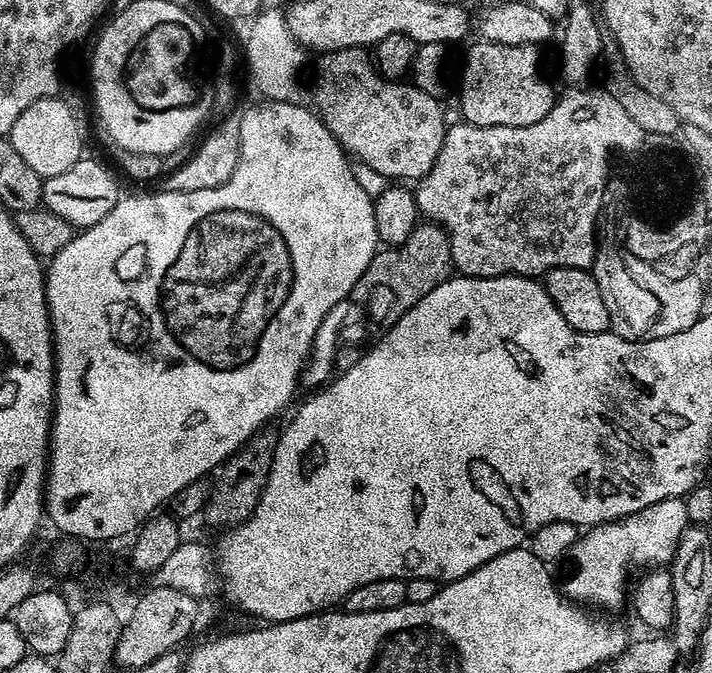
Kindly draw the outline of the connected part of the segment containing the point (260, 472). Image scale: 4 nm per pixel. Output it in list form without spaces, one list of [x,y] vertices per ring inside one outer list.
[[[265,426],[255,432],[235,454],[222,465],[214,483],[211,485],[208,502],[204,505],[203,519],[208,519],[219,530],[227,530],[244,520],[250,518],[250,514],[258,506],[262,498],[262,490],[266,486],[266,478],[270,474],[270,466],[276,449],[277,429]]]

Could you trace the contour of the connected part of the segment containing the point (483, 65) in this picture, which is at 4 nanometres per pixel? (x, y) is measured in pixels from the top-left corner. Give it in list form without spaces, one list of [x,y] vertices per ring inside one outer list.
[[[476,42],[476,45],[468,52],[464,60],[464,73],[460,76],[460,112],[465,121],[478,126],[534,126],[534,122],[542,122],[546,114],[556,105],[557,93],[552,93],[552,88],[540,77],[540,52],[541,49],[534,44],[523,44],[522,46],[506,46],[505,44],[489,44],[487,42]]]

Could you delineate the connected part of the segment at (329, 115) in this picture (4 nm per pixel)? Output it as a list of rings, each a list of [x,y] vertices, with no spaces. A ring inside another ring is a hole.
[[[343,48],[337,52],[325,52],[317,60],[320,61],[316,64],[314,108],[345,153],[351,154],[357,161],[378,170],[378,173],[393,181],[419,182],[430,170],[430,166],[434,166],[438,150],[442,150],[446,123],[444,124],[444,112],[440,109],[441,101],[426,94],[411,82],[387,80],[381,76],[369,53],[363,48]]]

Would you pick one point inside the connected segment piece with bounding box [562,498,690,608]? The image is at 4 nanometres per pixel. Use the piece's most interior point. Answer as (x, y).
(599, 563)

